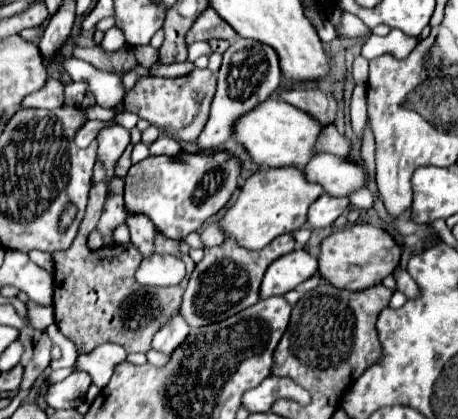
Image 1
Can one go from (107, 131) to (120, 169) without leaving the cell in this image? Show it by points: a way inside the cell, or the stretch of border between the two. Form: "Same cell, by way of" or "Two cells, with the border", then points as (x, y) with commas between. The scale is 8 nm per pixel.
Two cells, with the border (115, 177), (114, 166), (116, 165), (118, 158), (120, 158), (120, 156), (124, 153), (124, 150), (129, 145), (132, 144)

